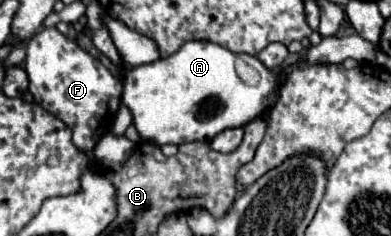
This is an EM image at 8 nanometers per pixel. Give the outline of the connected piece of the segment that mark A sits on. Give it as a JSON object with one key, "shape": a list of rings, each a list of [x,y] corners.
{"shape":[[[187,41],[177,53],[173,53],[165,59],[157,59],[147,65],[133,67],[129,71],[129,75],[125,75],[125,79],[123,79],[121,103],[125,107],[129,107],[133,125],[135,125],[141,141],[149,141],[155,145],[167,145],[167,143],[181,145],[181,143],[189,143],[189,141],[209,143],[221,131],[233,129],[233,127],[245,127],[249,121],[265,115],[273,107],[273,101],[277,97],[277,89],[283,81],[281,73],[267,69],[257,57],[245,55],[243,61],[249,67],[257,69],[257,73],[259,73],[259,83],[255,87],[249,87],[239,79],[239,75],[235,71],[235,61],[237,61],[237,55],[217,43]]]}

